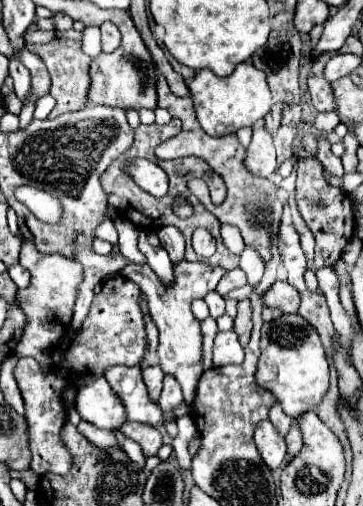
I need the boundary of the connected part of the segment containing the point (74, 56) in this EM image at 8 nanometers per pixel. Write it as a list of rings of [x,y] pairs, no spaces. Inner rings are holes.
[[[52,39],[48,43],[26,43],[26,49],[36,53],[44,65],[48,67],[48,73],[52,77],[52,87],[50,95],[56,99],[56,107],[50,113],[50,117],[58,117],[68,111],[78,111],[86,107],[86,91],[90,87],[90,77],[88,77],[88,65],[90,57],[84,55],[82,43],[74,39]]]

